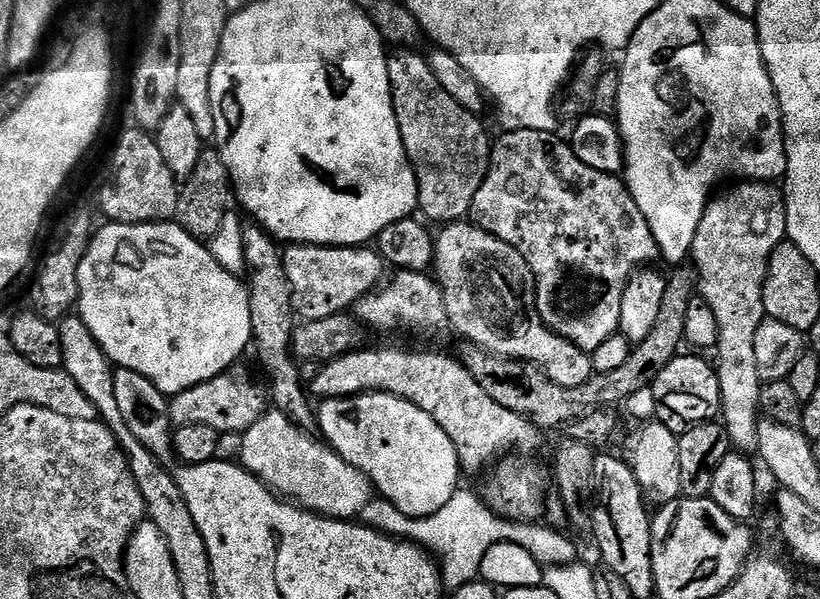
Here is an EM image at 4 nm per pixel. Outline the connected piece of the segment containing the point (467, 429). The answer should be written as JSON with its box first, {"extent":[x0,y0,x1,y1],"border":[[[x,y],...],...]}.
{"extent":[310,346,542,473],"border":[[[365,346],[359,352],[351,352],[323,365],[318,378],[310,385],[310,392],[313,397],[320,396],[321,401],[361,396],[364,392],[385,392],[418,406],[418,410],[426,410],[426,414],[430,414],[434,422],[446,430],[450,442],[454,442],[460,467],[465,473],[480,472],[488,467],[491,469],[512,451],[532,452],[539,446],[542,436],[541,429],[534,427],[529,420],[514,414],[514,410],[506,410],[506,406],[498,406],[498,402],[494,402],[494,398],[490,398],[490,394],[486,394],[478,382],[474,382],[459,359],[455,355],[447,356],[444,352],[407,352],[404,348]]]}

